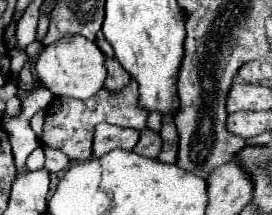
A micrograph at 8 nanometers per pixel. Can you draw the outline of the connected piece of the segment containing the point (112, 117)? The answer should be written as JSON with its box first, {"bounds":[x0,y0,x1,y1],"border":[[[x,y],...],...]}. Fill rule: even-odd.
{"bounds":[41,82,147,160],"border":[[[129,82],[125,88],[117,92],[109,92],[101,88],[93,98],[89,100],[75,100],[75,98],[55,98],[45,114],[45,124],[43,124],[43,134],[41,140],[49,148],[61,150],[69,156],[69,160],[89,160],[91,158],[91,144],[93,144],[93,134],[95,126],[107,122],[107,124],[117,124],[121,128],[133,128],[137,132],[143,132],[147,128],[147,114],[145,110],[139,108],[137,104],[137,82]]]}

